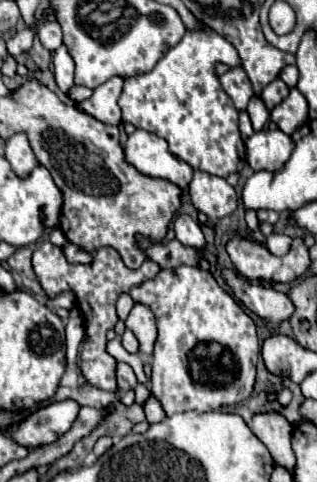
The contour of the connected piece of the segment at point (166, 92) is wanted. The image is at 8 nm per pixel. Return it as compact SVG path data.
M197 23L195 29L189 29L183 39L163 55L163 59L155 65L153 71L125 79L119 107L123 111L125 123L163 137L169 143L169 151L175 157L187 161L193 169L201 169L217 177L227 177L229 173L241 171L241 167L245 165L245 143L237 127L237 109L233 109L233 101L229 101L229 95L221 89L219 77L215 73L215 65L218 62L230 68L241 65L235 47L225 37Z

